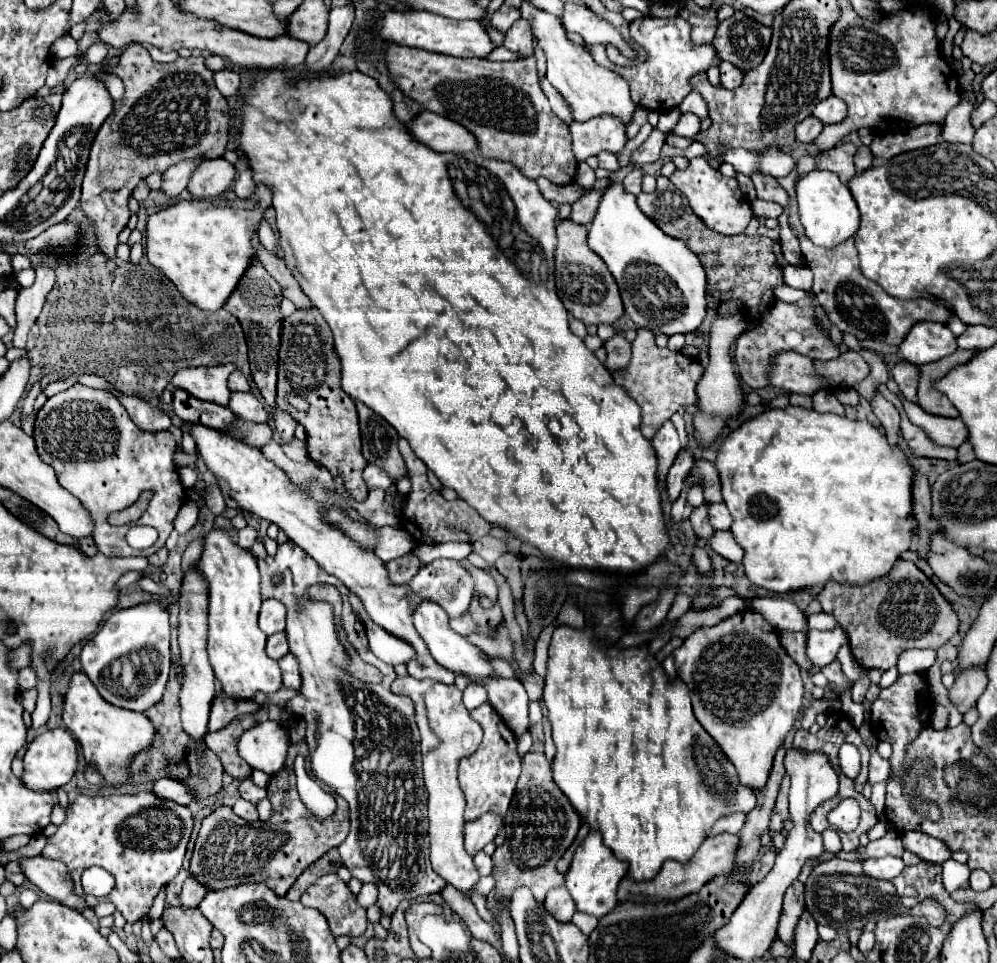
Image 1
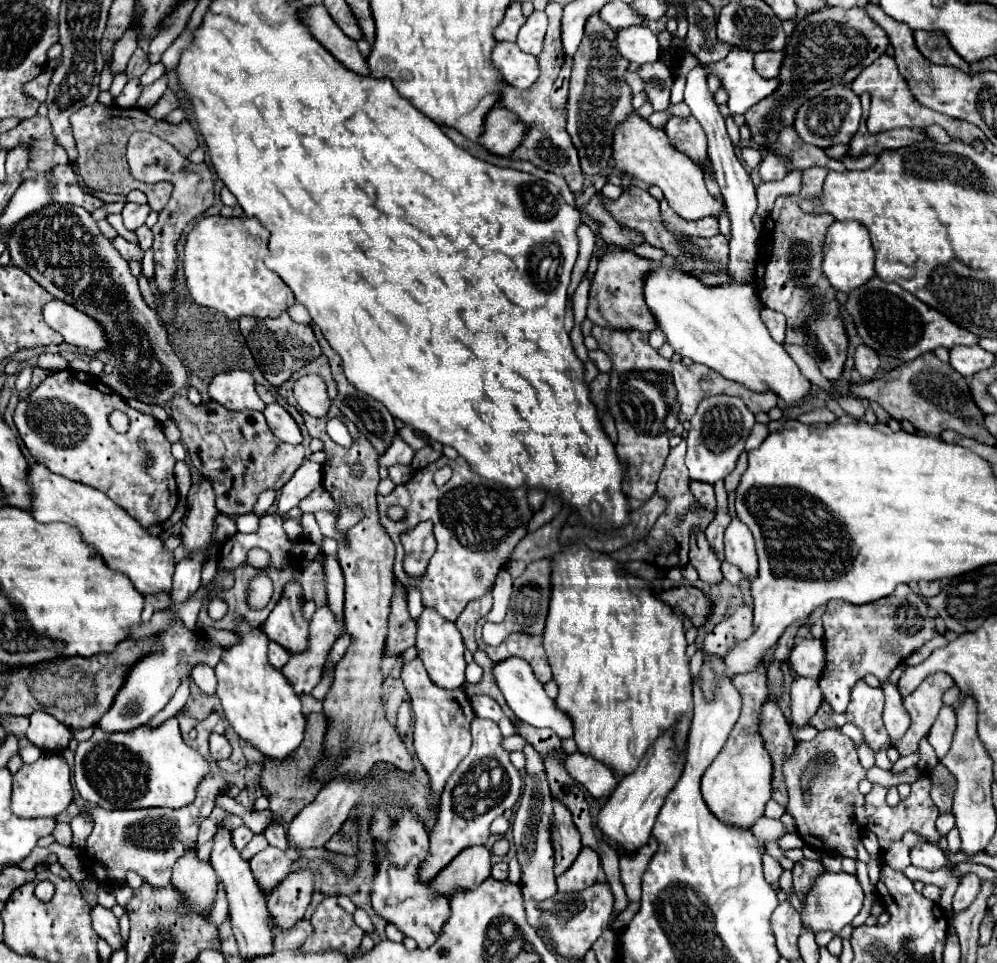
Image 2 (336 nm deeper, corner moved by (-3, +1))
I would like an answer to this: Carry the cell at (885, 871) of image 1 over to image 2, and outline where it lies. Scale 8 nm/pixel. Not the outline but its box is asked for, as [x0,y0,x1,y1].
[802,873,864,935]

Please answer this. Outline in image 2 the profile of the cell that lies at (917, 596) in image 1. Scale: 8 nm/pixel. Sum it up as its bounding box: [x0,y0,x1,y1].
[818,583,938,745]

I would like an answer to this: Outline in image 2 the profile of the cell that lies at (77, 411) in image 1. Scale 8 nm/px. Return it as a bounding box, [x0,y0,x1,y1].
[14,367,178,529]

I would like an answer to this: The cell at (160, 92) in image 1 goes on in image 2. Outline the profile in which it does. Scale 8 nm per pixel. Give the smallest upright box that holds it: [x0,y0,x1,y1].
[70,103,198,211]

